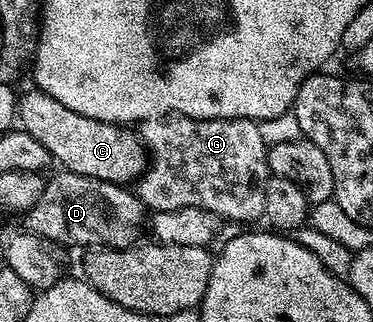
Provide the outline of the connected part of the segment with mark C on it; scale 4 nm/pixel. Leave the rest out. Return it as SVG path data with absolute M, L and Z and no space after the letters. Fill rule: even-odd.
M40 90L32 91L18 99L17 120L24 132L31 134L31 138L35 138L35 142L43 142L50 157L56 163L58 160L64 171L99 178L122 186L132 185L141 179L141 175L145 173L147 167L147 149L145 143L141 141L140 135L132 127L108 124L102 120L87 118L83 114L75 114L75 110L67 110L67 106L63 106L63 102L55 102L55 98L51 98L51 94Z

